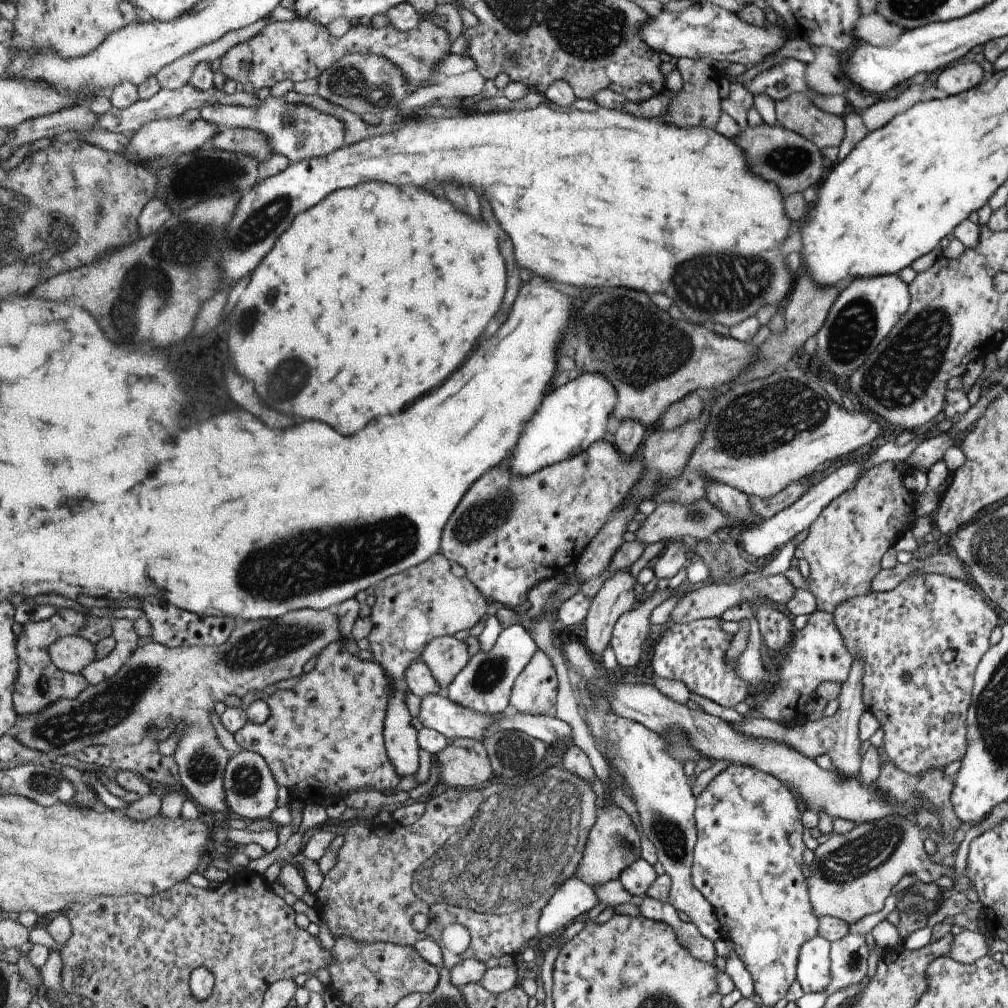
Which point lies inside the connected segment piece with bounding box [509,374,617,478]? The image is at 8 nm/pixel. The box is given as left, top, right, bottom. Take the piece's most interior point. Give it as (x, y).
(574, 416)

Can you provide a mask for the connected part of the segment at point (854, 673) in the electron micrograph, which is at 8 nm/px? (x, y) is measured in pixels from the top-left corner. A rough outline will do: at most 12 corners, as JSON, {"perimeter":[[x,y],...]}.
{"perimeter":[[851,658],[839,710],[787,728],[745,716],[735,730],[789,748],[817,748],[833,772],[859,772],[863,664]]}

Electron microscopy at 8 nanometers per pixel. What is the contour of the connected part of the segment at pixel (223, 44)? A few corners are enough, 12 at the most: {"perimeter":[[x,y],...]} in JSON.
{"perimeter":[[271,22],[227,34],[157,74],[163,90],[181,90],[201,62],[215,62],[253,40]]}

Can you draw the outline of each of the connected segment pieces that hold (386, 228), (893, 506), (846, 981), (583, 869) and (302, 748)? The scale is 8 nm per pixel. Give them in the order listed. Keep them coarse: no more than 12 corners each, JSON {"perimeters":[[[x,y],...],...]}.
{"perimeters":[[[369,182],[231,310],[237,372],[341,434],[471,354],[499,236]],[[911,466],[869,468],[811,522],[795,558],[813,606],[865,596],[913,528]],[[859,934],[831,944],[825,994],[867,976],[869,950]],[[603,806],[575,878],[603,886],[639,860],[639,830]],[[341,640],[239,746],[291,798],[395,792],[387,670]]]}

